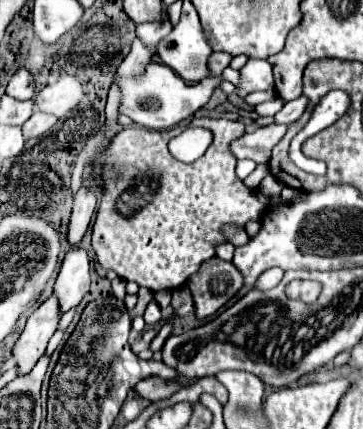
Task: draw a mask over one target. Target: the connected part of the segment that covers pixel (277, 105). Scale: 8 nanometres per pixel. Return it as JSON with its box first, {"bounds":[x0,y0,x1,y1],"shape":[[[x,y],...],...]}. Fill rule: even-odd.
{"bounds":[255,97,285,117],"shape":[[[275,97],[275,99],[271,99],[271,101],[265,101],[265,103],[257,105],[255,111],[257,111],[261,117],[267,117],[267,115],[275,115],[275,113],[279,113],[283,105],[285,105],[285,101],[283,101],[281,97]]]}

